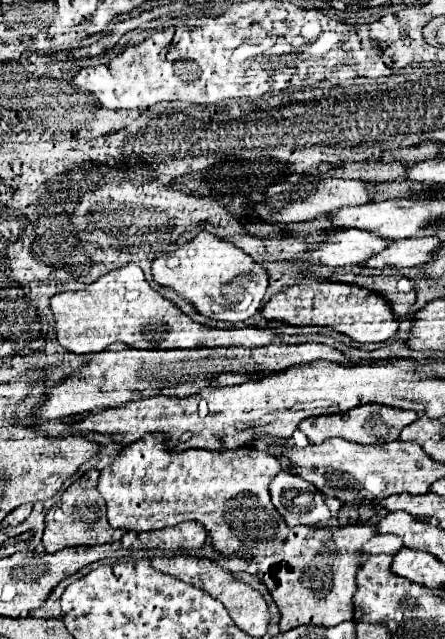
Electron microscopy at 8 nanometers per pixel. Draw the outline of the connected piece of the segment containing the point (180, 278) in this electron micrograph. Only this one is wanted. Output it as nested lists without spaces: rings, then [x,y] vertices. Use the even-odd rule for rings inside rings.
[[[200,230],[200,234],[182,248],[160,254],[152,262],[152,278],[160,286],[174,288],[178,294],[188,298],[200,314],[210,316],[212,312],[212,318],[232,324],[250,318],[260,308],[268,288],[266,270],[254,262],[250,254],[244,254],[244,250],[236,248],[226,238],[216,238],[206,230]]]

